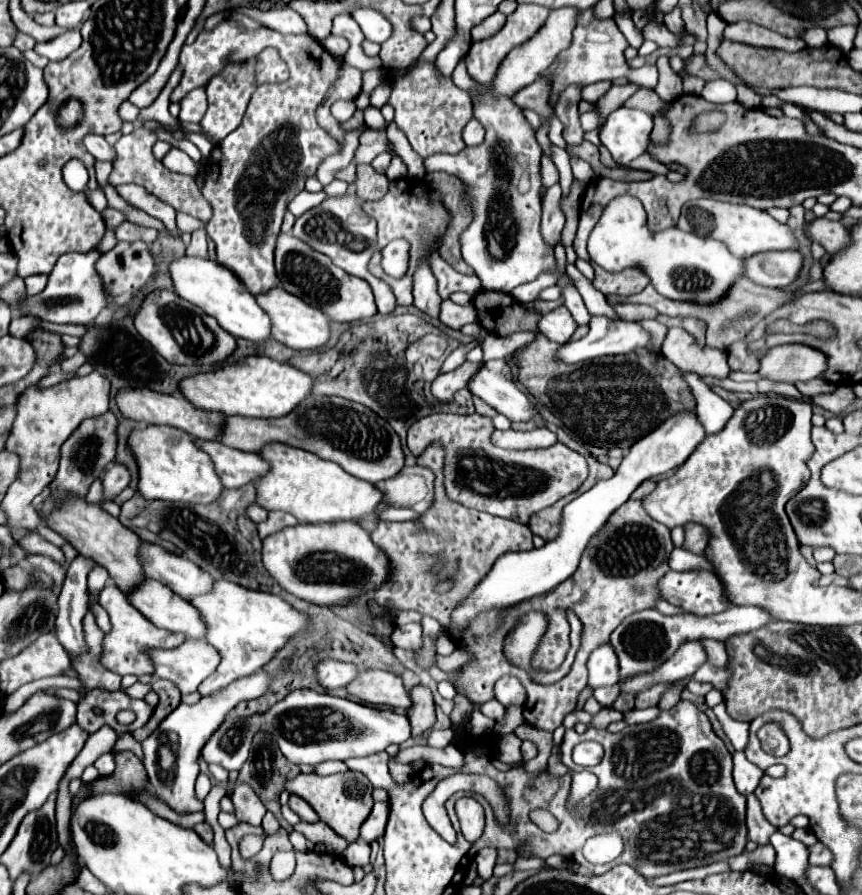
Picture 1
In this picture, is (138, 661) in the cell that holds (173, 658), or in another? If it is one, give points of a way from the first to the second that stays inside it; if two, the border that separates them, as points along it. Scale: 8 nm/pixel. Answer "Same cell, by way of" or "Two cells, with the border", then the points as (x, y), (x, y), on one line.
Two cells, with the border (155, 676), (155, 665), (145, 655), (145, 649), (159, 649), (168, 646)

